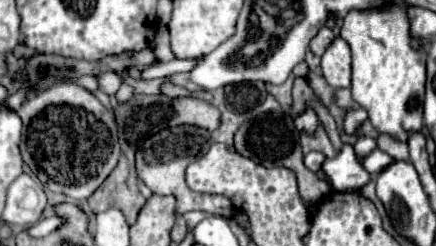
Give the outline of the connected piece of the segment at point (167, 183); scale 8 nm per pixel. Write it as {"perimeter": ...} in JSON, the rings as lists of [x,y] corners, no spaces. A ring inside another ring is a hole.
{"perimeter":[[[180,125],[180,127],[170,127],[164,129],[156,135],[152,135],[150,139],[144,141],[144,145],[138,149],[136,153],[136,171],[138,177],[152,189],[152,193],[158,195],[174,195],[176,197],[176,207],[178,213],[188,213],[188,211],[206,211],[210,215],[222,215],[222,217],[230,217],[236,215],[238,211],[234,209],[232,201],[224,195],[202,195],[202,193],[194,193],[186,181],[184,181],[184,171],[190,163],[198,161],[202,155],[206,155],[206,151],[210,149],[210,133],[202,127],[194,127],[194,125]]]}

